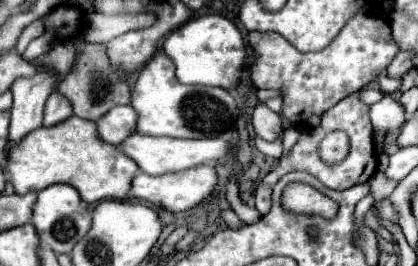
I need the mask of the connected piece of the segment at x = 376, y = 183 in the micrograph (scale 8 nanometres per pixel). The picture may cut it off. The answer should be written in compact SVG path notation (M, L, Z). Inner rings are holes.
M376 171L374 177L370 179L370 189L372 189L376 201L380 201L384 197L390 197L390 193L396 189L396 185L398 185L396 181L388 181L381 171Z

